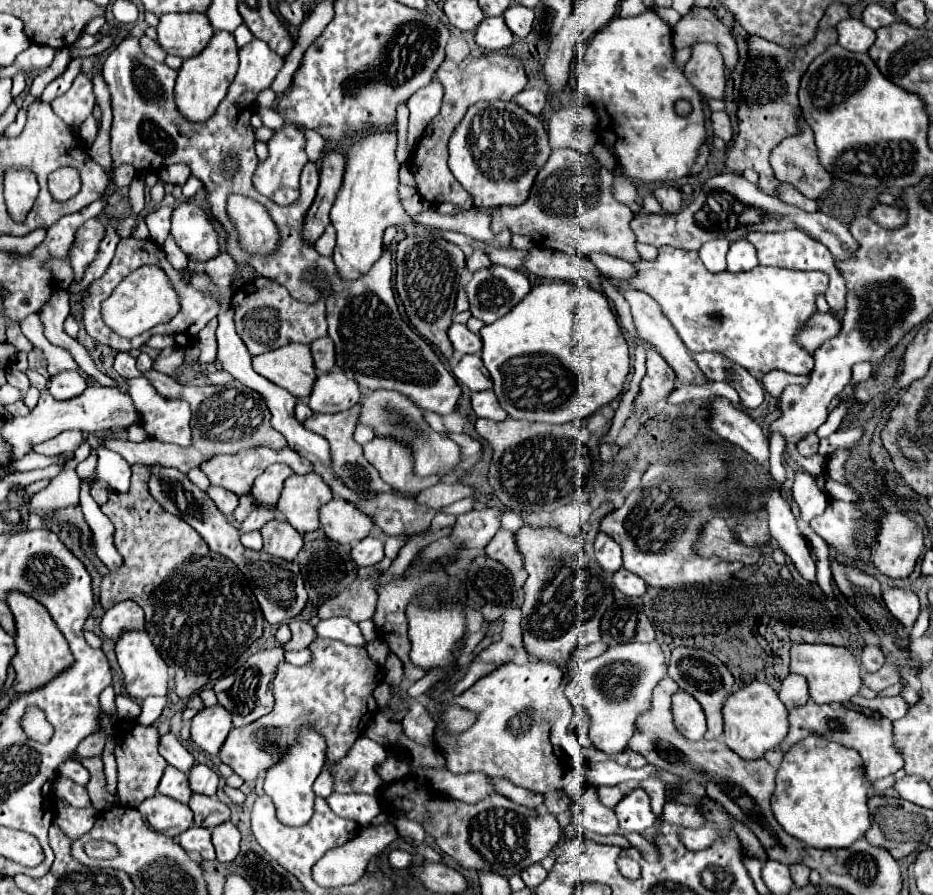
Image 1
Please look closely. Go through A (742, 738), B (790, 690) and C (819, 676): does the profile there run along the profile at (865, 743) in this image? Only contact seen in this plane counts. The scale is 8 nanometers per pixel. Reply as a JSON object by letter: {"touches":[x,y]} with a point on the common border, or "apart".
{"A":{"touches":[788,727]},"B":{"touches":[800,705]},"C":{"touches":[830,702]}}

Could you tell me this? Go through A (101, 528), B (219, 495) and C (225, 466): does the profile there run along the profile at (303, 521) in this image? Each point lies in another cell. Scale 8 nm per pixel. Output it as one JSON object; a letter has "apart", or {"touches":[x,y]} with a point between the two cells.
{"A":"apart","B":"apart","C":{"touches":[302,473]}}

